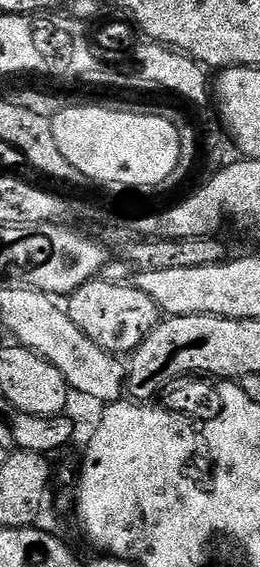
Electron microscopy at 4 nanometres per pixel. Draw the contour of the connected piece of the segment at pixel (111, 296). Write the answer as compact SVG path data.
M98 277L79 285L67 299L67 310L71 321L95 341L104 351L112 351L118 357L128 356L136 351L149 334L157 328L163 318L161 308L132 282L112 283L106 277Z

